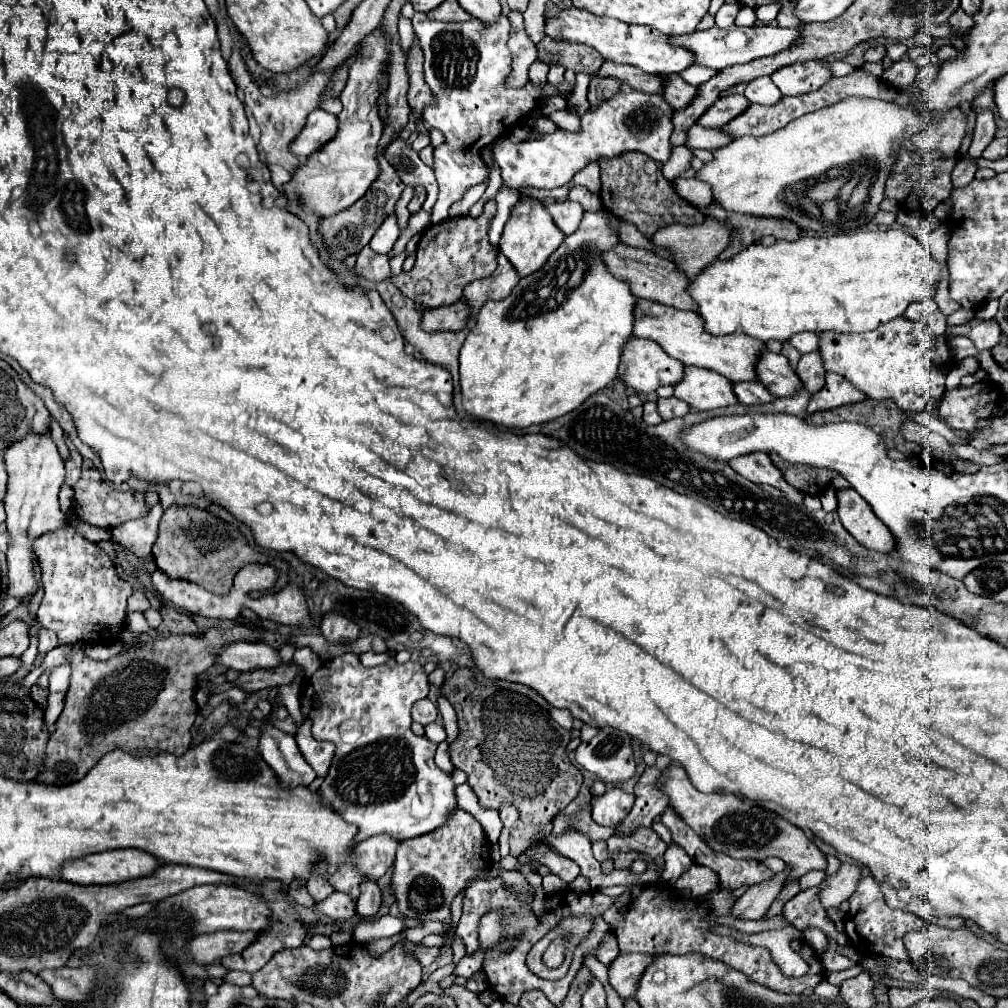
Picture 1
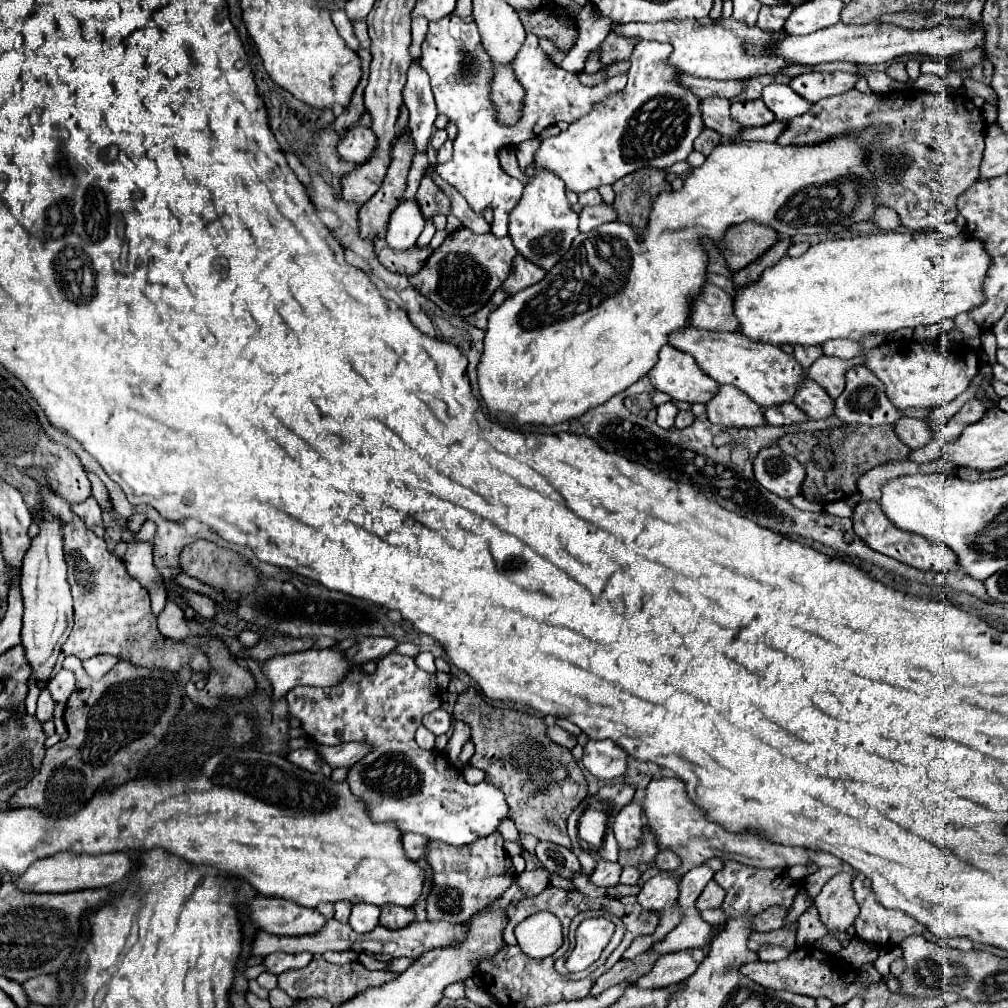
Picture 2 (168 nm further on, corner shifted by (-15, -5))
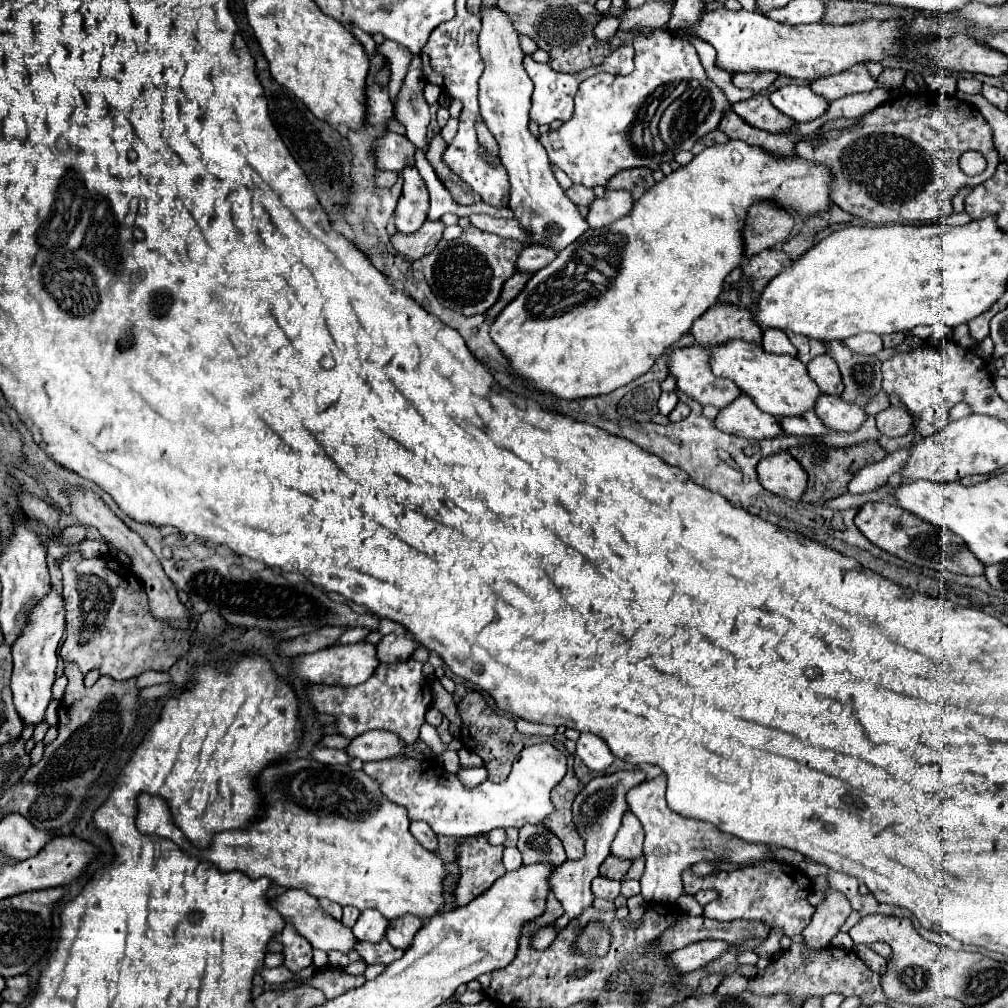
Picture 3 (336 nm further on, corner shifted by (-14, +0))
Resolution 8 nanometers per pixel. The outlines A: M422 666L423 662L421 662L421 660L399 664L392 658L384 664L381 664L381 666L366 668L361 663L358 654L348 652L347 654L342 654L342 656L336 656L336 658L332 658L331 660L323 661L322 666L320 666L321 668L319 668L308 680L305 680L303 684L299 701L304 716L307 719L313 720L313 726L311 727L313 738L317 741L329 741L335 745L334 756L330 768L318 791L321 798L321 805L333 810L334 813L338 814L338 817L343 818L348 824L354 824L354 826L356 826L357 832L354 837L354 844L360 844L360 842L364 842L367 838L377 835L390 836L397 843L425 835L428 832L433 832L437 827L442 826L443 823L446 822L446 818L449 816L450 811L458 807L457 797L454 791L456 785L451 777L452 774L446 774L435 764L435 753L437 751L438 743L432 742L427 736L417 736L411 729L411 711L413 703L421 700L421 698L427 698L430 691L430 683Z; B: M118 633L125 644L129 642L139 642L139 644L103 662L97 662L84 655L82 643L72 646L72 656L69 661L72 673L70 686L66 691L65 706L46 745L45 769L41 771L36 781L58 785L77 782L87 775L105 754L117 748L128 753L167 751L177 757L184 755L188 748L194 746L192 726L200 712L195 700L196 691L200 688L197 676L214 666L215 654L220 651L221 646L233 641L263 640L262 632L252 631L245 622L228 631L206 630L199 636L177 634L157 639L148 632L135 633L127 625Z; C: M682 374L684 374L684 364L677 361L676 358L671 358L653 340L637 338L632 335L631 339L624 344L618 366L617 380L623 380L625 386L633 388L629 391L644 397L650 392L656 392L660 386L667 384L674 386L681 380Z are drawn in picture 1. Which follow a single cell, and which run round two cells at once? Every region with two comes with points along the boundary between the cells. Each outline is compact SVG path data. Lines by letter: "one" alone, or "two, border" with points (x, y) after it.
A: one
B: one
C: one

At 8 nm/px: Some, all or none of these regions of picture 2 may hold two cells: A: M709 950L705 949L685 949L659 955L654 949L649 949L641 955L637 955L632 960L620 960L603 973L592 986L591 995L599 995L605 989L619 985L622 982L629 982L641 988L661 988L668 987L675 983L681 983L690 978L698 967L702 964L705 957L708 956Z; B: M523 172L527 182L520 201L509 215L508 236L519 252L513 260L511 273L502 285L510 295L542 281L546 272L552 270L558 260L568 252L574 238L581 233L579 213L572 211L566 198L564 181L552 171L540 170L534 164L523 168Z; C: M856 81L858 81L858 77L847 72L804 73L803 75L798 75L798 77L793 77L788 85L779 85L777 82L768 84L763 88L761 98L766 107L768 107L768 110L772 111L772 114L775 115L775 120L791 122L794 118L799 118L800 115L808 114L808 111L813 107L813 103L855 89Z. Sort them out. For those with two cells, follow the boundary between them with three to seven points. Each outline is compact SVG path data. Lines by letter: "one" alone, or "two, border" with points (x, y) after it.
A: two, border (659, 955), (649, 971), (634, 983)
B: two, border (518, 254), (522, 254), (547, 271)
C: two, border (789, 83), (801, 96), (812, 103)

